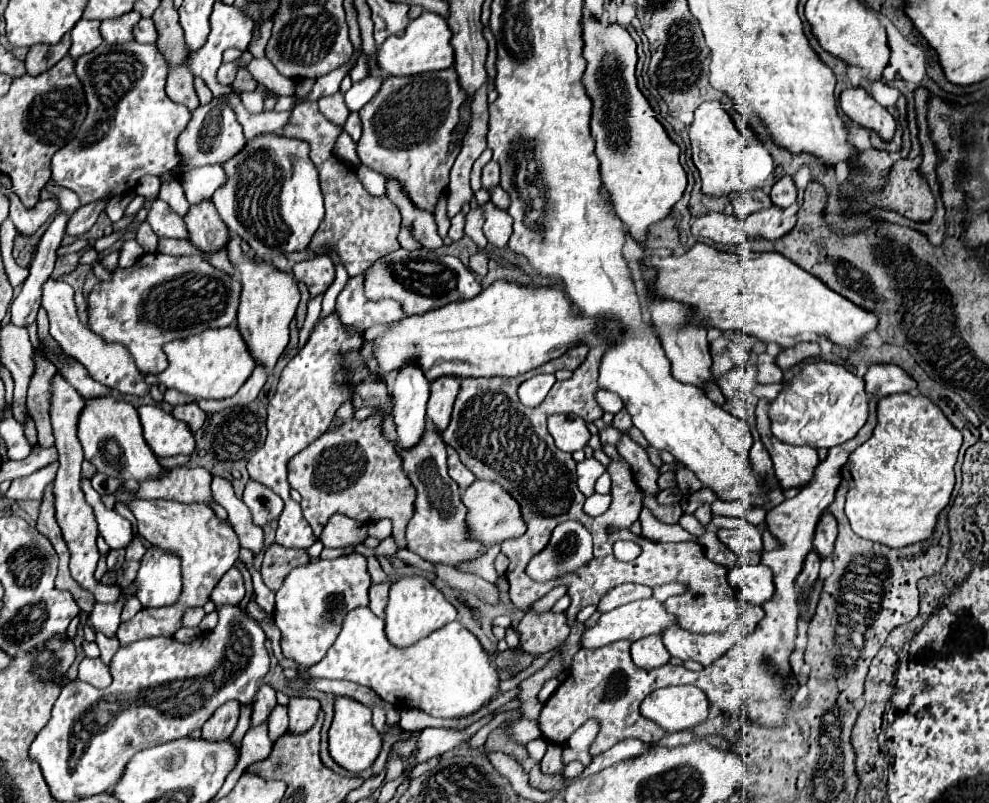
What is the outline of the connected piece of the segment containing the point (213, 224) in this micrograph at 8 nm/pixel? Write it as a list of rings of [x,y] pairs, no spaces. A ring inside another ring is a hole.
[[[203,199],[189,207],[187,215],[183,217],[189,229],[189,239],[203,251],[223,249],[229,239],[229,229],[221,223],[213,199]]]

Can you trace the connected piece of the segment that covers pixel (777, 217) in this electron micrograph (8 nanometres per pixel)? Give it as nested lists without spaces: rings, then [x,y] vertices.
[[[773,205],[769,209],[761,209],[749,215],[743,221],[743,233],[749,239],[763,237],[763,239],[779,239],[781,235],[789,233],[797,221],[797,215],[787,215],[785,209]]]

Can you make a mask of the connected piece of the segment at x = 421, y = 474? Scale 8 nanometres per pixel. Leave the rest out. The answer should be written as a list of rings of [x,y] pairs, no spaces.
[[[427,425],[419,443],[409,449],[399,447],[399,455],[403,461],[403,469],[417,489],[415,513],[409,519],[405,531],[407,547],[423,559],[443,565],[455,565],[479,557],[485,549],[465,531],[465,505],[461,503],[457,483],[447,475],[447,449],[437,427]]]

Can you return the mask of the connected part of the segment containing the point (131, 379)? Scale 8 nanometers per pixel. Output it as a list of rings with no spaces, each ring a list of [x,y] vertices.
[[[47,279],[43,283],[41,305],[49,315],[49,325],[51,325],[49,333],[51,333],[51,337],[63,347],[65,353],[69,353],[77,361],[81,361],[87,367],[87,371],[91,373],[93,379],[97,379],[99,383],[107,385],[109,389],[117,389],[121,393],[129,393],[129,395],[147,395],[149,393],[149,385],[143,381],[139,369],[135,367],[133,357],[129,355],[129,351],[125,351],[125,347],[121,347],[117,343],[113,343],[113,345],[105,343],[99,335],[89,331],[79,321],[71,285],[67,285],[63,281],[57,281],[57,279]]]

